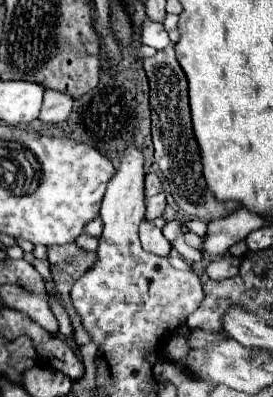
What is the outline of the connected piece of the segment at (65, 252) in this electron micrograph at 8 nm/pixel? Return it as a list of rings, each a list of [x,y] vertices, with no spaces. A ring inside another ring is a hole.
[[[76,243],[62,247],[48,247],[48,261],[54,281],[54,297],[58,297],[58,301],[68,311],[74,331],[72,339],[78,345],[90,343],[90,337],[86,335],[86,331],[82,331],[81,318],[70,303],[70,287],[86,273],[86,267],[94,263],[94,253],[82,251]]]

